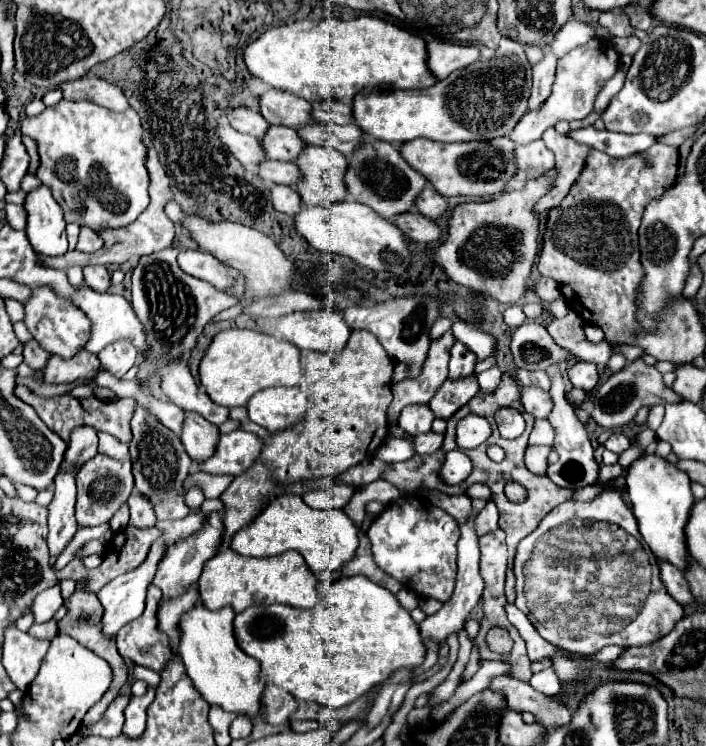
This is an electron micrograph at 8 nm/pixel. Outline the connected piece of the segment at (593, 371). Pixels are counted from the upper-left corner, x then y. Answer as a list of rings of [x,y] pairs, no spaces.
[[[578,360],[570,370],[568,370],[568,376],[570,376],[570,382],[580,388],[580,390],[594,390],[594,386],[598,384],[598,368],[596,364],[590,364],[590,362],[582,362]]]

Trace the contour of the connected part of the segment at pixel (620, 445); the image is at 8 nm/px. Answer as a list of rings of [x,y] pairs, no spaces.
[[[614,432],[606,442],[604,442],[604,446],[608,448],[608,450],[612,450],[612,452],[616,452],[616,454],[622,454],[628,446],[630,446],[630,440],[624,436],[624,434],[620,434],[620,432]]]

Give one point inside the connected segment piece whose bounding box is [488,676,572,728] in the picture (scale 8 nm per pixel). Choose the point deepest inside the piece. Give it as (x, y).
(551, 711)

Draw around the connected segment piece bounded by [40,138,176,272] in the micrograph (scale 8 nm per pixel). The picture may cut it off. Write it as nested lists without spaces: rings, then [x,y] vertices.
[[[144,138],[146,146],[148,146],[148,172],[150,172],[150,206],[136,218],[136,222],[132,222],[130,226],[126,228],[118,228],[118,230],[104,230],[104,232],[98,232],[102,238],[104,238],[104,248],[100,252],[92,252],[92,254],[84,254],[84,252],[78,252],[78,250],[68,250],[64,256],[60,258],[44,258],[40,256],[40,260],[44,260],[46,266],[52,266],[52,268],[58,268],[58,270],[68,270],[70,266],[86,266],[86,264],[124,264],[128,262],[130,258],[140,258],[140,256],[148,256],[152,252],[160,252],[160,250],[166,250],[168,246],[174,244],[174,236],[176,236],[176,228],[174,228],[174,222],[166,218],[166,212],[164,212],[164,206],[168,204],[168,200],[172,200],[172,192],[170,192],[170,186],[168,186],[168,176],[150,144],[148,138]]]

